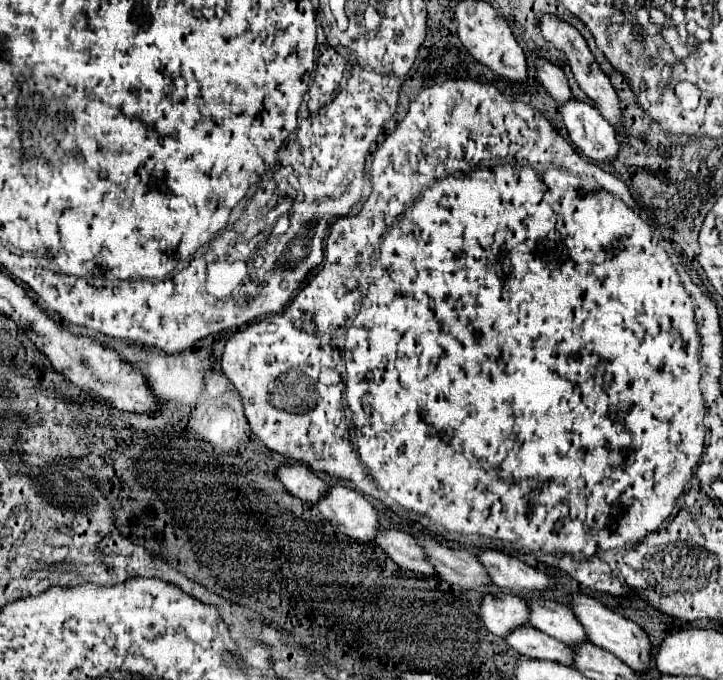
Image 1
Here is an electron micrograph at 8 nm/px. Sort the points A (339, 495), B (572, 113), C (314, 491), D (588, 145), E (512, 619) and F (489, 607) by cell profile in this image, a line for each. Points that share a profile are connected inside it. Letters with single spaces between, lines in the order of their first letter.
A
B D
C
E F

